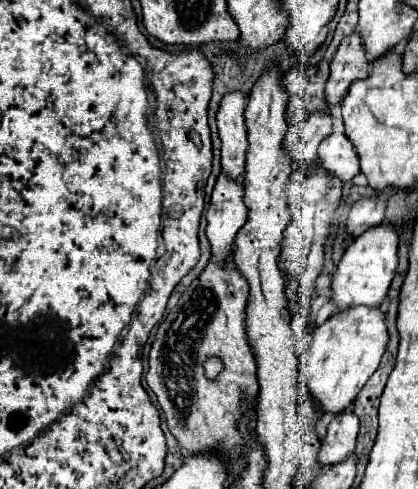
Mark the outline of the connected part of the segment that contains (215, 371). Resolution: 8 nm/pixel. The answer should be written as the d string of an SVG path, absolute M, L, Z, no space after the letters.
M210 355L210 357L206 359L206 363L204 363L204 371L206 371L206 377L208 377L210 381L216 381L218 375L222 373L222 369L224 369L224 363L222 363L222 359L218 359L216 355Z

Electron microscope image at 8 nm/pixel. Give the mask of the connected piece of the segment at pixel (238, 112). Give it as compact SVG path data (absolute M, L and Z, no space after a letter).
M232 91L222 97L218 109L218 131L222 139L222 171L230 177L238 177L246 167L248 129L246 129L246 95Z

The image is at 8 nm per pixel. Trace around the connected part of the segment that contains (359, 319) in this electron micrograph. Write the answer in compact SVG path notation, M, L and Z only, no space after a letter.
M348 307L312 329L312 345L304 363L298 365L298 371L306 375L306 385L324 413L340 413L342 409L348 409L358 391L376 371L386 345L386 315L380 307Z

